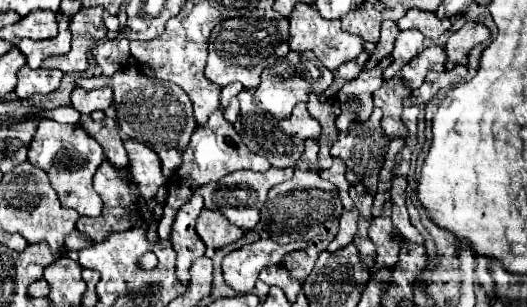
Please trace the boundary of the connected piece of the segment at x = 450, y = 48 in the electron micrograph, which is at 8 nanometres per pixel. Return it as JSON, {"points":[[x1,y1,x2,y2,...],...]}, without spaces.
{"points":[[466,23,462,29,454,31,446,41,446,69,450,71,458,63,466,63,466,57,472,47,488,41,490,31,480,23]]}

